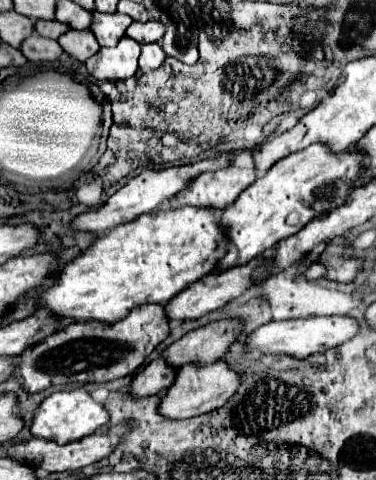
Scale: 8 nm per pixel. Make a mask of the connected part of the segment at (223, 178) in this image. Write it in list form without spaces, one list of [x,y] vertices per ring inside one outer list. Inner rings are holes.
[[[223,167],[217,171],[201,173],[197,179],[189,181],[183,191],[171,197],[165,209],[179,209],[185,205],[225,209],[255,181],[255,177],[255,169],[239,167]]]

